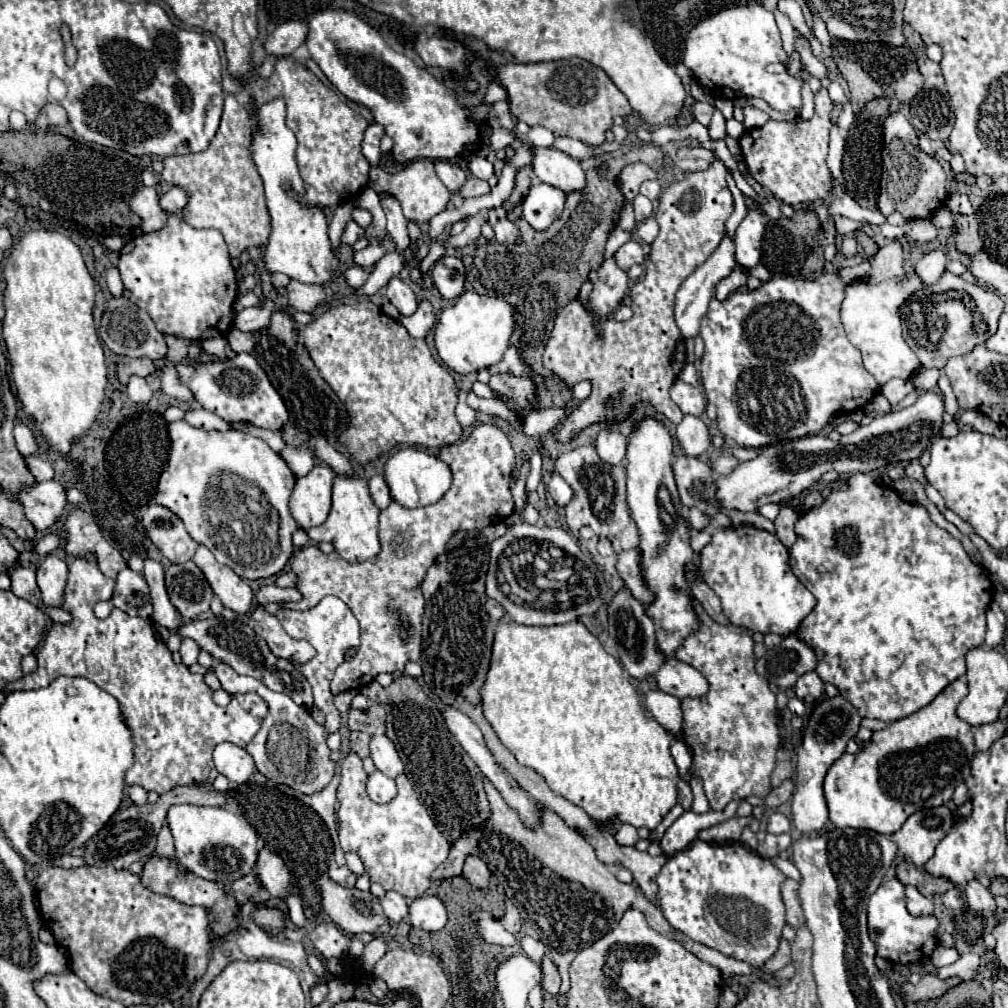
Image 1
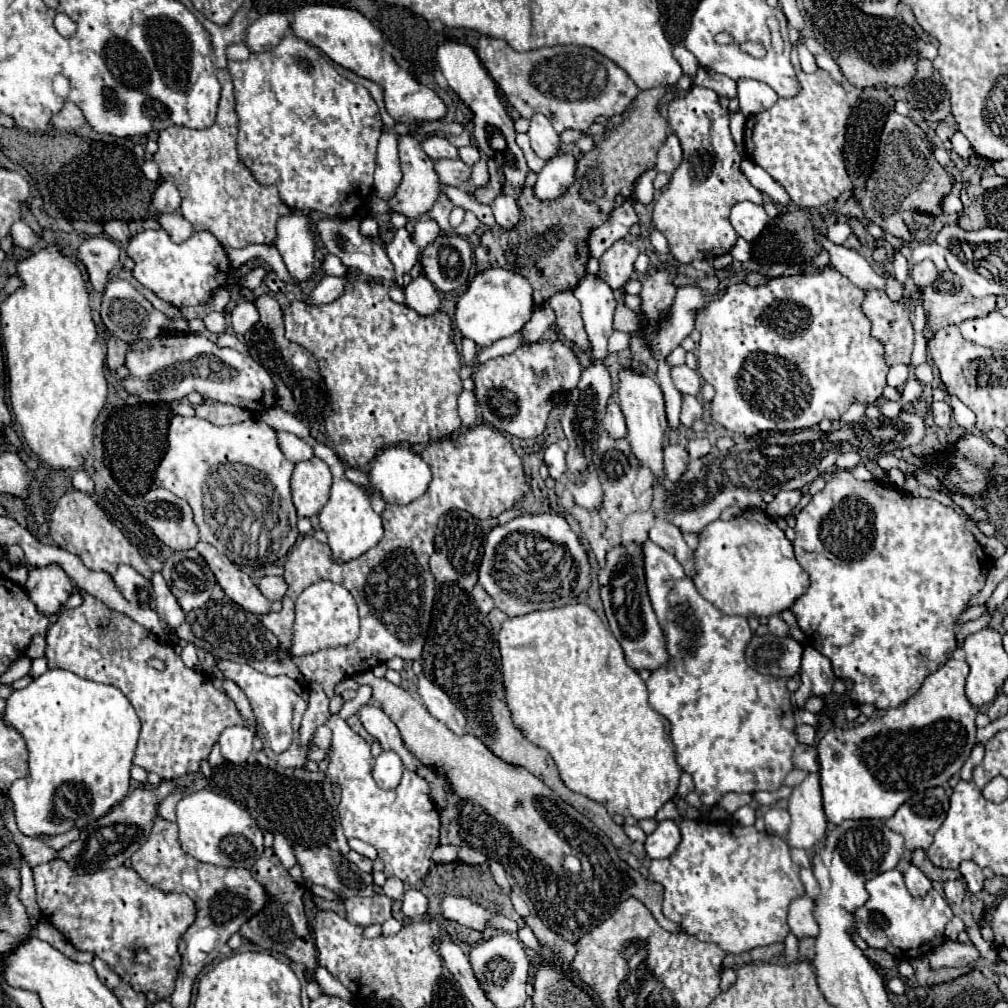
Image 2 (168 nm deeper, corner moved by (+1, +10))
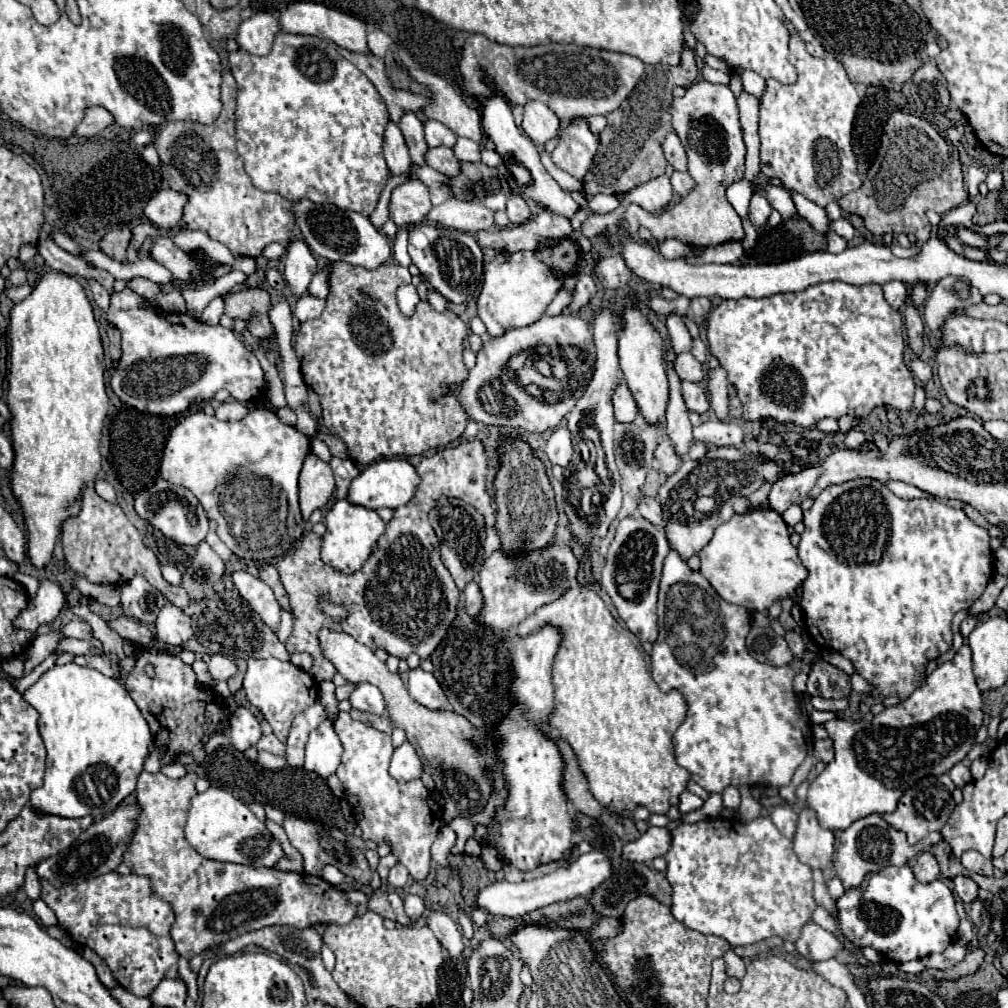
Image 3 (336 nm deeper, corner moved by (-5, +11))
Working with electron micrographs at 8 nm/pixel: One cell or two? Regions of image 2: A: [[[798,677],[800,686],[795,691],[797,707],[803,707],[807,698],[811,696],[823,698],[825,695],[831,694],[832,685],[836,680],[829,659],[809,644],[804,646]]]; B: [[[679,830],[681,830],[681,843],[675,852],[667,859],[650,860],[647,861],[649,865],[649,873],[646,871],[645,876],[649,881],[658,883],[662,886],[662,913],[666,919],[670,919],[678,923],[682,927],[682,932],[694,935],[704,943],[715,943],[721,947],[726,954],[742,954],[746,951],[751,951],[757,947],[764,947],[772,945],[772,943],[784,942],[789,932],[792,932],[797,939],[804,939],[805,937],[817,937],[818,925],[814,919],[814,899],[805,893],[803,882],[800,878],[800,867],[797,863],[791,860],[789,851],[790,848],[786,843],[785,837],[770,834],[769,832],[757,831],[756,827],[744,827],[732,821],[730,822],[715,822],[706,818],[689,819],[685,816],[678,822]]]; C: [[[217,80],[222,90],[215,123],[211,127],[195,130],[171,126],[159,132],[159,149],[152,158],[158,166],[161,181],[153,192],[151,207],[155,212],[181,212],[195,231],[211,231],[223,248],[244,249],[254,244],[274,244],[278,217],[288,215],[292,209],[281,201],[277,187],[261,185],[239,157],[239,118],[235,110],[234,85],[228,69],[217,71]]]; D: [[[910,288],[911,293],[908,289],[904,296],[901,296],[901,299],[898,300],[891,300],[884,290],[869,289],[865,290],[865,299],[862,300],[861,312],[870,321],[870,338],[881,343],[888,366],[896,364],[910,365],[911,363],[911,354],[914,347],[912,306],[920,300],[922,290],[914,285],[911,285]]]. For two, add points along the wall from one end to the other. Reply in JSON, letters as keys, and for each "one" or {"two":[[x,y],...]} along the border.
{"A":"one","B":{"two":[[804,893],[797,895],[788,904],[787,923],[790,931]]},"C":{"two":[[161,180],[170,180],[179,191],[181,197],[180,211]]},"D":"one"}

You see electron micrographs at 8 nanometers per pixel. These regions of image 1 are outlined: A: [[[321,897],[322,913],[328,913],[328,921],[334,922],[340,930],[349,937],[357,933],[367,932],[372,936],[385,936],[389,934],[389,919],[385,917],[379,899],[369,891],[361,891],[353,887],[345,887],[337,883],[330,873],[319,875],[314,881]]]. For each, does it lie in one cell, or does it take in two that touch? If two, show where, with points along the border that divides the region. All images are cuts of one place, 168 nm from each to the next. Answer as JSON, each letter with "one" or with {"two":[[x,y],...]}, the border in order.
{"A":"one"}

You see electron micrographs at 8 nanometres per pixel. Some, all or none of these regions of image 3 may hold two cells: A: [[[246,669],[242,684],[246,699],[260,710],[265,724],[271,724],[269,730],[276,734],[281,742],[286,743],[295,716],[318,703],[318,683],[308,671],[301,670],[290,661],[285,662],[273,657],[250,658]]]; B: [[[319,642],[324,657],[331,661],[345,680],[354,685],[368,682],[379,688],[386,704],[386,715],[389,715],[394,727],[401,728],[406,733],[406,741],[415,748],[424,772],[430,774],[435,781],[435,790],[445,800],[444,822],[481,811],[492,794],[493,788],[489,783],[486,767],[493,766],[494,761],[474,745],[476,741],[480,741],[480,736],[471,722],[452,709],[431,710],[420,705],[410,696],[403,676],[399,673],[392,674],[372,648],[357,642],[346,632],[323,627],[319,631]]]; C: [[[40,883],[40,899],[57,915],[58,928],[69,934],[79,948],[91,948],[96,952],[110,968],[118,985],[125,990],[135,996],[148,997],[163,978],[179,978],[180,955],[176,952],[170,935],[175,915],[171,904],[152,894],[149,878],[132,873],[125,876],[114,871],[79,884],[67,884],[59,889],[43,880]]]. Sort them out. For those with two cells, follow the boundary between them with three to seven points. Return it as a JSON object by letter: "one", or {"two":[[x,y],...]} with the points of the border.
{"A":"one","B":"one","C":"one"}

